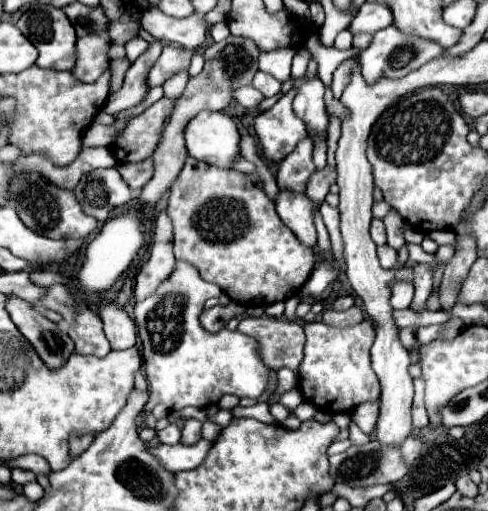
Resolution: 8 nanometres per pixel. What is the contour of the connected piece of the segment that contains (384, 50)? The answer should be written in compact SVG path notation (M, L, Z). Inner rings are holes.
M395 26L383 28L373 36L373 42L361 50L357 62L361 66L361 74L367 80L367 84L375 84L379 78L403 78L405 74L421 68L425 62L437 58L443 52L443 48L435 42L427 42L419 36L411 36L411 34L403 34L401 30L397 30Z

